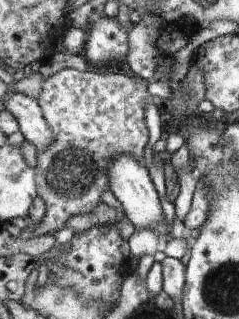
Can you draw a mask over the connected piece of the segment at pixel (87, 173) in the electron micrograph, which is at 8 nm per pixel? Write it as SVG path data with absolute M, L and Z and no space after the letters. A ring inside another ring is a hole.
M64 67L63 70L53 73L50 77L44 80L42 83L42 90L40 91L38 103L40 109L43 111L44 119L50 126L53 133L53 142L50 148L40 150L37 152L37 165L34 169L36 171L37 180L37 195L40 196L45 203L45 216L43 222L40 224L40 229L34 233L34 235L46 234L46 231L53 231L61 229L63 225L75 215L84 215L93 212L100 204L102 204L101 192L109 188L109 165L113 159L120 157L122 154L132 156L138 159L140 163L146 167L144 160L144 147L148 145L148 127L146 127L146 121L144 121L144 101L148 101L148 93L146 93L146 82L144 79L132 78L124 75L118 70L109 69L105 73L102 71L79 71L75 68ZM122 95L134 95L132 99L128 99L128 103L122 103Z

